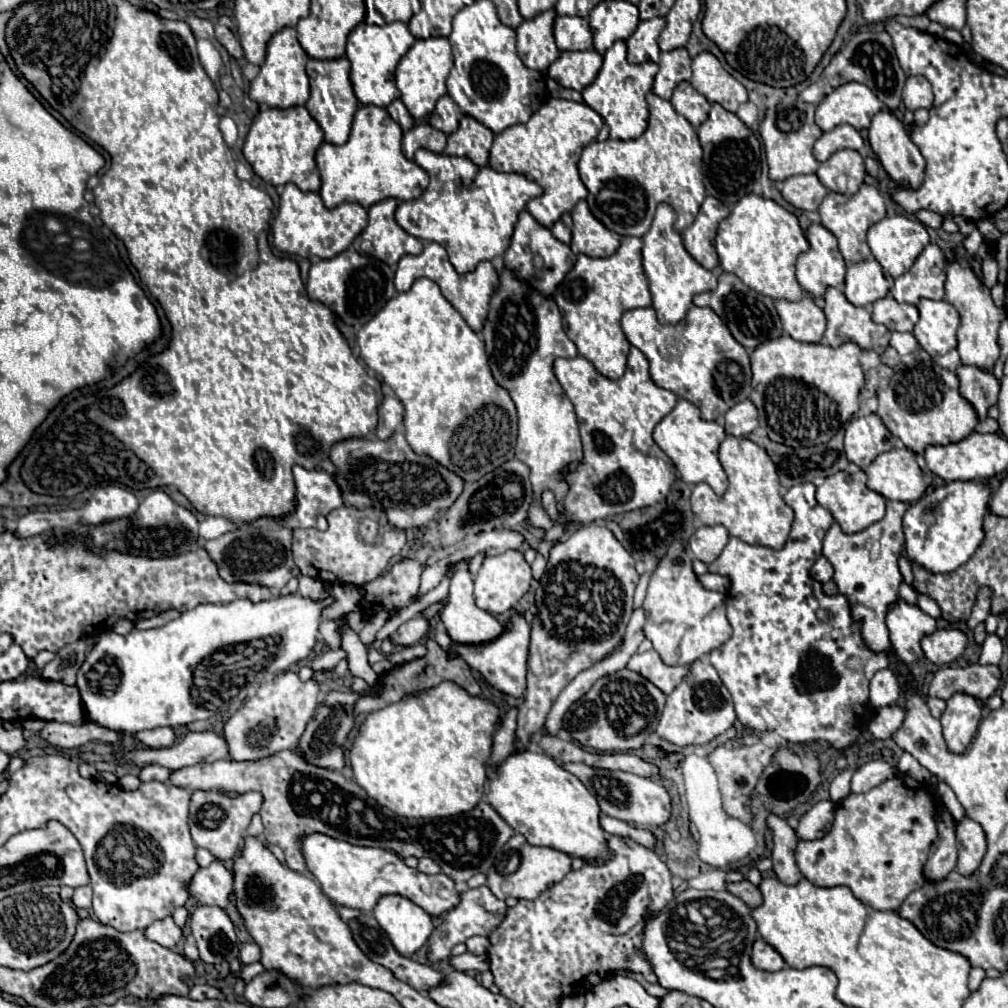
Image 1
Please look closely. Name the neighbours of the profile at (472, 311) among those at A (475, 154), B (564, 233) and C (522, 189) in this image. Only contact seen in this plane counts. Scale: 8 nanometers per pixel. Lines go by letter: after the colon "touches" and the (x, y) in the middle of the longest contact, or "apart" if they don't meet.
A: apart
B: apart
C: touches (450, 260)

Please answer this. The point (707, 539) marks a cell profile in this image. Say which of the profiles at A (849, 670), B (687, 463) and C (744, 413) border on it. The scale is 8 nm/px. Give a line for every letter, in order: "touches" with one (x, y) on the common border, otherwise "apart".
A: touches (720, 552)
B: apart
C: apart

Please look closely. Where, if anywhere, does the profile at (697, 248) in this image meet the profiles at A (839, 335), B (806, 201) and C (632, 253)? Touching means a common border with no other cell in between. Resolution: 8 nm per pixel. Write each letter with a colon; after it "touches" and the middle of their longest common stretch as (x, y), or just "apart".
A: apart
B: apart
C: apart

